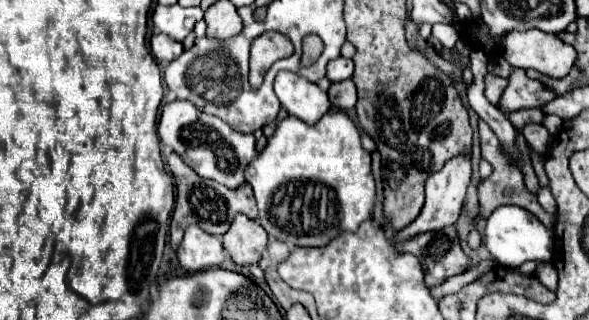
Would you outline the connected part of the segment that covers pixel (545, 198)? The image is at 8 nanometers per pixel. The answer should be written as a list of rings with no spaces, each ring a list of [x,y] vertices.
[[[541,187],[541,191],[537,193],[537,199],[539,199],[541,207],[543,207],[547,213],[555,213],[557,205],[555,205],[555,199],[553,199],[553,195],[551,195],[551,191],[549,191],[549,189]]]

